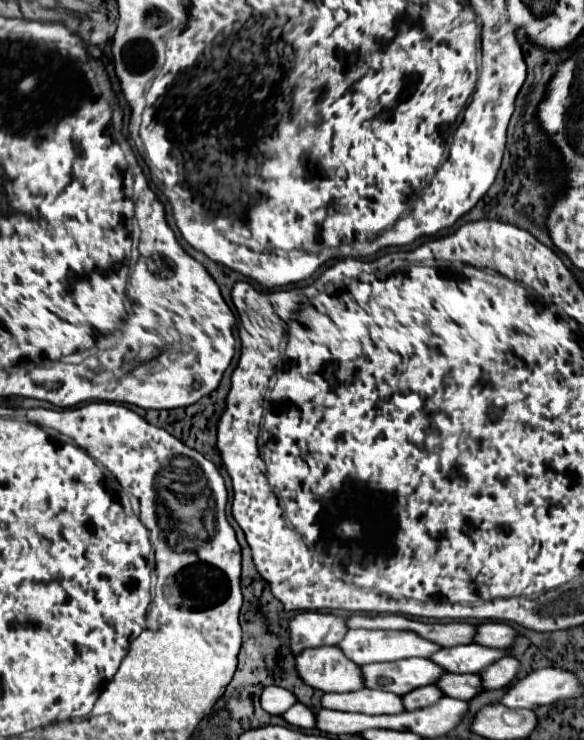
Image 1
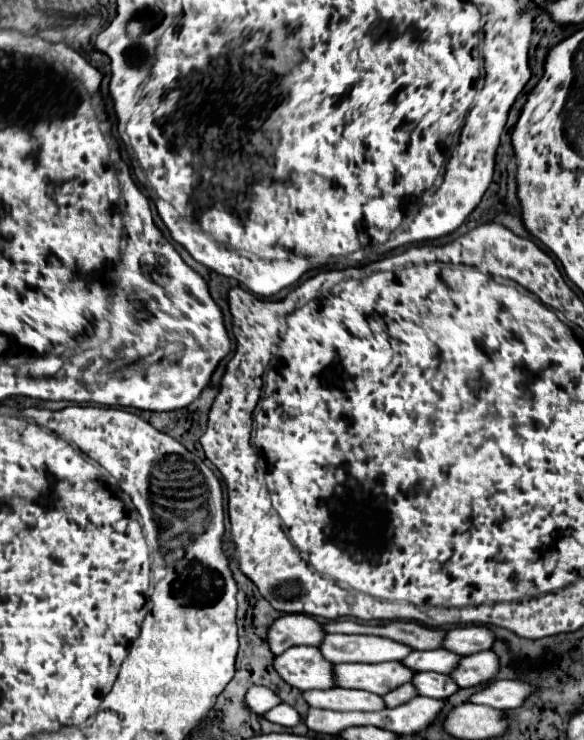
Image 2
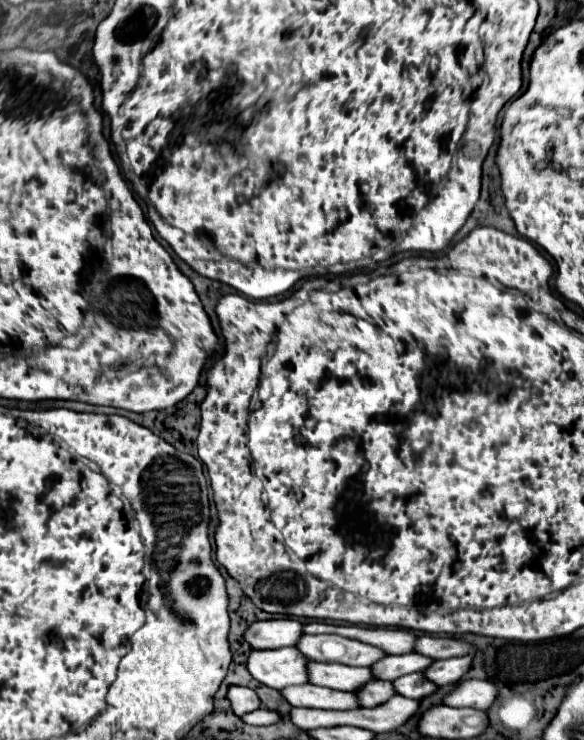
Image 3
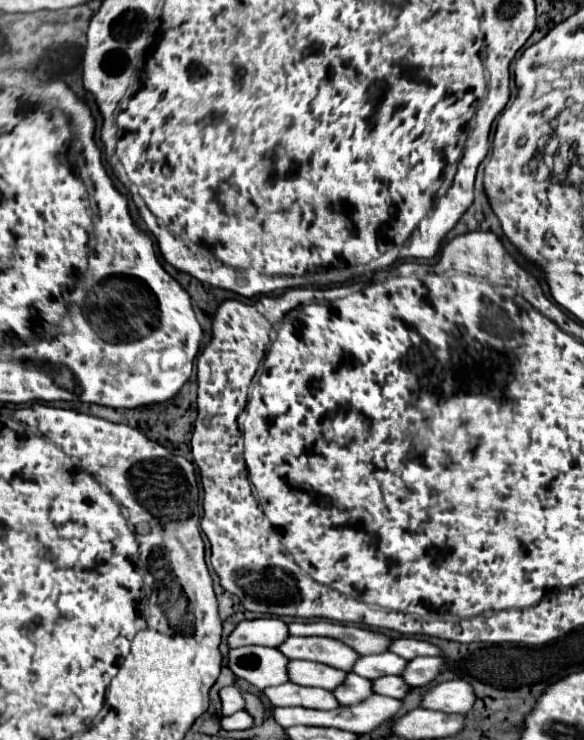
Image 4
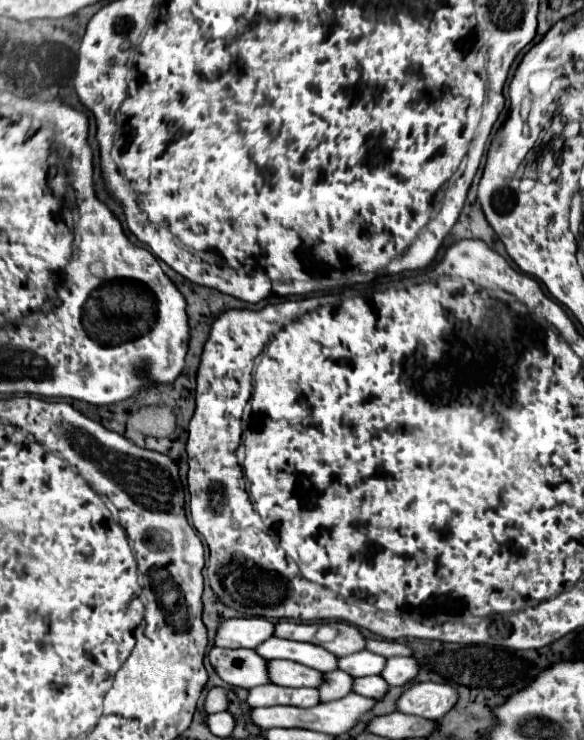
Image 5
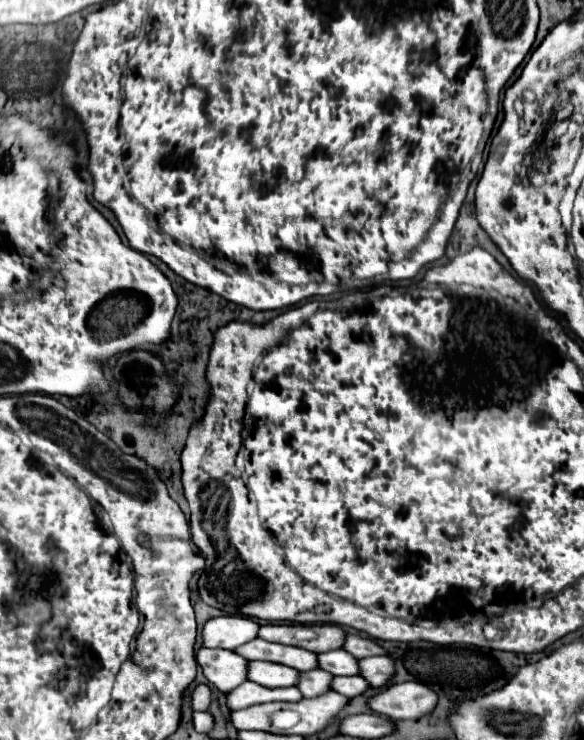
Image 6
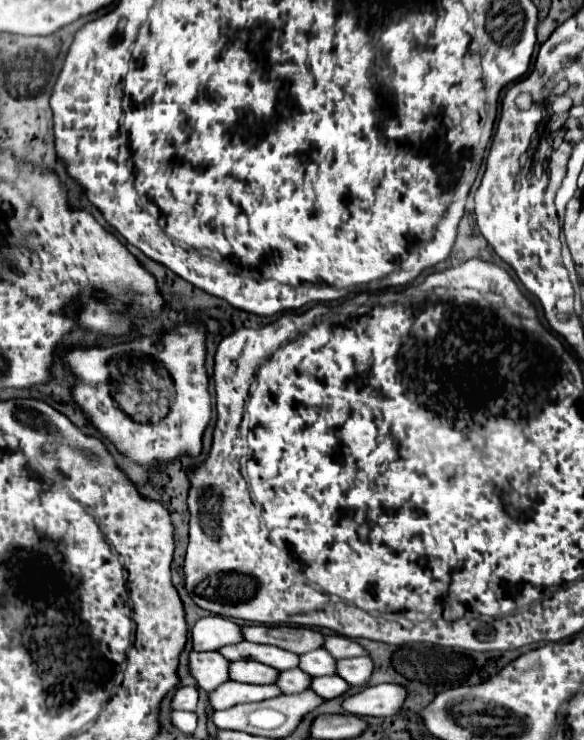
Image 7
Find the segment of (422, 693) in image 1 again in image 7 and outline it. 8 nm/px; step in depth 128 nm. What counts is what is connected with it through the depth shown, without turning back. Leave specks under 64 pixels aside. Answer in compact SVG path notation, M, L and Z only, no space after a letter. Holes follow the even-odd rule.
M300 668L294 670L286 670L280 674L280 678L276 680L276 684L280 686L280 690L284 694L300 694L304 690L308 690L312 676L304 676L304 672L300 672Z

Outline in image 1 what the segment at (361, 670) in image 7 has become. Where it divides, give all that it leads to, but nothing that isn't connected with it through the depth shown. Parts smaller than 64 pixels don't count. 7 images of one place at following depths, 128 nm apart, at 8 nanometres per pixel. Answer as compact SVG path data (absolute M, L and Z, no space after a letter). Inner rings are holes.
M506 656L506 658L498 660L496 664L492 664L490 668L486 668L484 672L480 672L482 684L484 684L484 688L488 688L488 690L506 688L506 686L516 678L516 674L518 674L520 670L522 670L522 664L520 664L514 656Z

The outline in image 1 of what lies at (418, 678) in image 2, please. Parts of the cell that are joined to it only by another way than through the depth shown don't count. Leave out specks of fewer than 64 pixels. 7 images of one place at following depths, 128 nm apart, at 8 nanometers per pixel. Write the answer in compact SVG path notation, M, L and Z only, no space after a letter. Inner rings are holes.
M446 674L436 682L436 686L442 688L446 696L458 700L472 700L484 692L482 680L476 674Z

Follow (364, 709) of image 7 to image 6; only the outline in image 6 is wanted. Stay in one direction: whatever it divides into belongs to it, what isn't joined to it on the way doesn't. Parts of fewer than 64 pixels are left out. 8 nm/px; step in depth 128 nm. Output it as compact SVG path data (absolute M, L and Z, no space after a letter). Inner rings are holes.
M392 684L370 700L370 708L392 720L418 720L430 714L438 704L438 694L426 684Z

